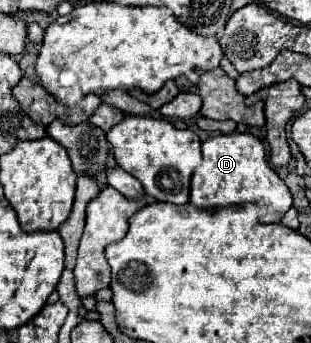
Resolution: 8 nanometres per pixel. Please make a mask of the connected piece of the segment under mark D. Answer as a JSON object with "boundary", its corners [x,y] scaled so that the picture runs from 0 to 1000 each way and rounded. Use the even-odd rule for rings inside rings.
{"boundary":[[[752,385],[672,399],[646,423],[653,475],[621,499],[608,592],[640,609],[730,603],[775,592],[820,592],[859,609],[839,650],[904,644],[923,609],[942,598],[936,563],[916,528],[859,481],[846,417],[804,388]]]}

